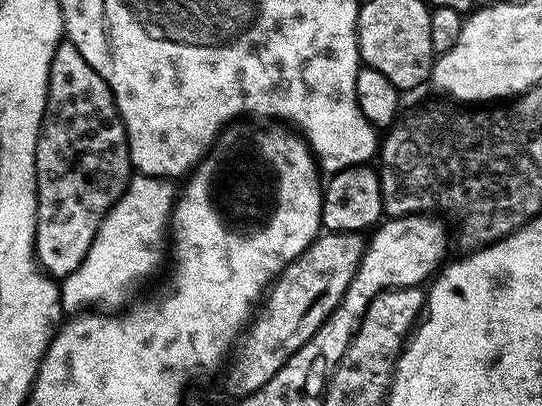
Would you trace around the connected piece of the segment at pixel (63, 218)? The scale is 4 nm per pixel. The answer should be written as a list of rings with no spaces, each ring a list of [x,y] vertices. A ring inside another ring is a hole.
[[[66,39],[60,41],[49,67],[47,102],[35,148],[35,198],[39,206],[35,216],[33,256],[48,276],[62,279],[81,265],[85,255],[89,254],[98,228],[126,190],[132,174],[127,128],[119,118],[115,96],[105,79],[85,63],[85,55],[77,51],[75,44]]]

